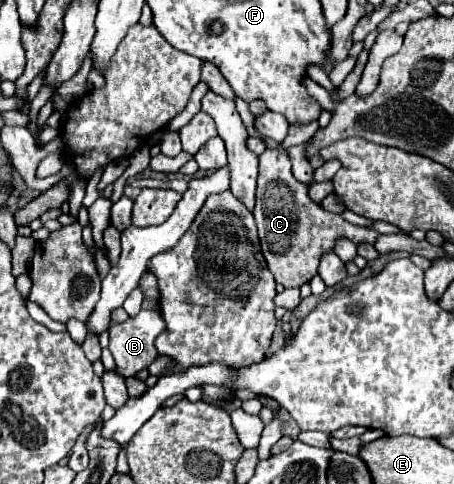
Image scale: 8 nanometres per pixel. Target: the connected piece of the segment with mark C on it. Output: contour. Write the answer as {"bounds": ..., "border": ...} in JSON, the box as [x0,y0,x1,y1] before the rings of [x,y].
{"bounds":[253,120,379,288],"border":[[[311,120],[307,124],[289,124],[289,134],[281,142],[281,148],[265,150],[259,156],[257,204],[253,216],[259,228],[261,252],[267,260],[267,266],[275,276],[275,282],[283,284],[285,288],[293,288],[309,282],[317,274],[321,256],[333,250],[333,240],[337,240],[337,236],[349,236],[349,240],[353,240],[355,244],[359,242],[373,244],[373,240],[379,236],[375,230],[353,226],[345,222],[339,214],[333,214],[325,210],[321,204],[311,202],[311,198],[307,196],[307,186],[293,178],[287,148],[307,142],[317,128],[319,128],[319,120]]]}

